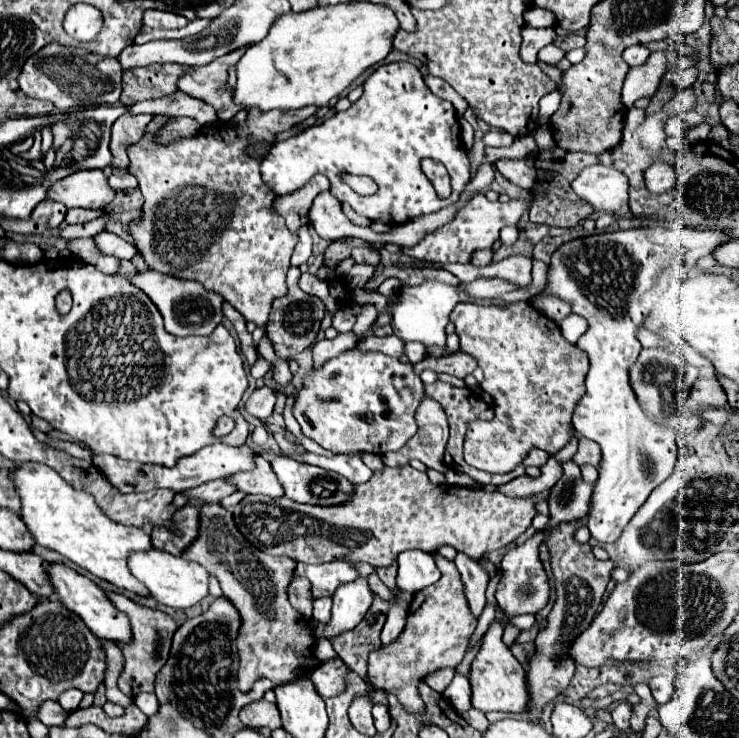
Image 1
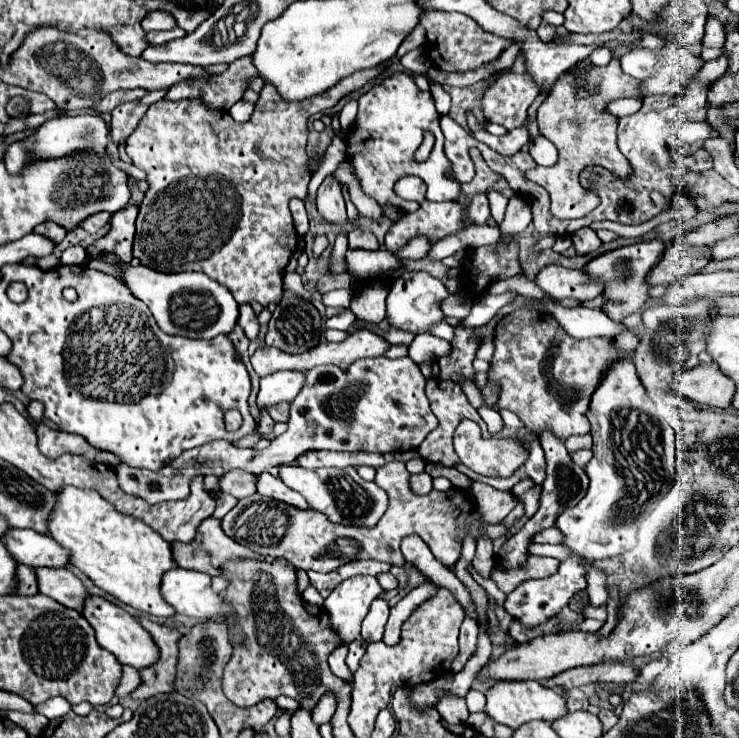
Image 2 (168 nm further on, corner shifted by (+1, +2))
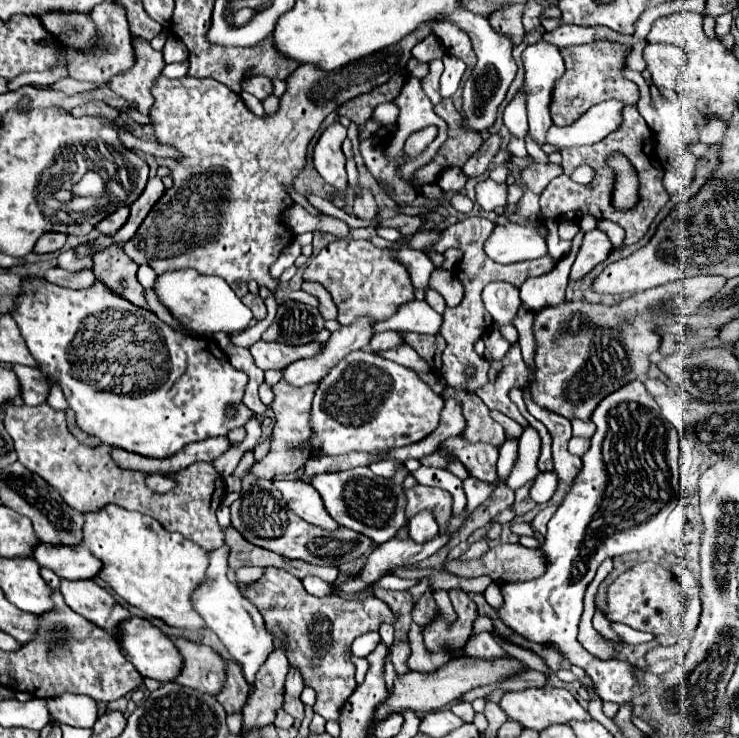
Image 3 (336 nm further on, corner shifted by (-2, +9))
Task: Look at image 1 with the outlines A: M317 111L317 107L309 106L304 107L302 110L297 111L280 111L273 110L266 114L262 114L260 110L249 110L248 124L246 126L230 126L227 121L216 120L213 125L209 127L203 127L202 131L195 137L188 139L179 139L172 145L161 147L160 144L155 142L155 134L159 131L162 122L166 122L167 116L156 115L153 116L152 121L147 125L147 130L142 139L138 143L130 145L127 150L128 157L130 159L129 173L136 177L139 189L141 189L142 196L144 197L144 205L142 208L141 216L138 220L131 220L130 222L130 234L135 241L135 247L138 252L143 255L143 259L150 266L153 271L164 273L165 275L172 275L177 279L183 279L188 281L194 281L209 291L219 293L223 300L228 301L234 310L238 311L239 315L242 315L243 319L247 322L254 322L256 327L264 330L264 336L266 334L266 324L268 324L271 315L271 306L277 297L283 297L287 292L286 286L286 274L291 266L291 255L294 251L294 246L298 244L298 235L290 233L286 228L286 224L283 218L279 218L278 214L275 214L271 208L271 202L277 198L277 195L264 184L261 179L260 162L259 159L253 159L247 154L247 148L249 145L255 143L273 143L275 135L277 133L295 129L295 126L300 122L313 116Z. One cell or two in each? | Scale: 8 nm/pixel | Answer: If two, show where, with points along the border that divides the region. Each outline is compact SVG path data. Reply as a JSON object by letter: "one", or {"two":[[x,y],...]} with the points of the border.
{"A":"one"}

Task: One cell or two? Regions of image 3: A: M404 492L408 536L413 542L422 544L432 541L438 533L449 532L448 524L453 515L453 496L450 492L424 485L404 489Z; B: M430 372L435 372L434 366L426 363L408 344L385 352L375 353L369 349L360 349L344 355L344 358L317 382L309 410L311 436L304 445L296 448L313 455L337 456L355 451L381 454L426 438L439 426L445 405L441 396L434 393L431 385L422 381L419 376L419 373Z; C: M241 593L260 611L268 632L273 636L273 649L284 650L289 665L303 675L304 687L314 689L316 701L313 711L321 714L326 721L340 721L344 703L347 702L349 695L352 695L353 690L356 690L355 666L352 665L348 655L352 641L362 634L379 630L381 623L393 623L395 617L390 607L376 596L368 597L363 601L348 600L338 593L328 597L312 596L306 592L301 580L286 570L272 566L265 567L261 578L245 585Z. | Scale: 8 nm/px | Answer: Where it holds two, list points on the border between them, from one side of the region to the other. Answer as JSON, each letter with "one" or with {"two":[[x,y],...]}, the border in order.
{"A":{"two":[[407,521],[421,510],[426,510],[434,517],[439,532]]},"B":{"two":[[376,353],[411,367],[418,373]]},"C":"one"}

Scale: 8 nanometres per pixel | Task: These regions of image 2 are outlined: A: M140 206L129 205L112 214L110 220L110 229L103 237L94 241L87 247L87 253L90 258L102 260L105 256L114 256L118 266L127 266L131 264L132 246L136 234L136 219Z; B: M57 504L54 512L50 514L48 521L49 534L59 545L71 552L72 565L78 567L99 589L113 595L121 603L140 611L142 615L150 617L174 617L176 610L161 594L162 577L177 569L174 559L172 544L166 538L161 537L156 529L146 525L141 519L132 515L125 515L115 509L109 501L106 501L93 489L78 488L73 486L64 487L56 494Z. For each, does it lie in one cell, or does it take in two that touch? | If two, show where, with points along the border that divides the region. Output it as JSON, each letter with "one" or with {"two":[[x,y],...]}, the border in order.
{"A":"one","B":"one"}

